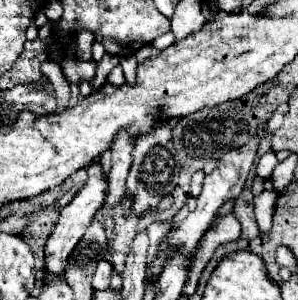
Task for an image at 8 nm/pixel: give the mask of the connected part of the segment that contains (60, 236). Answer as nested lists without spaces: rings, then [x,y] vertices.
[[[93,163],[93,167],[87,167],[87,173],[89,173],[89,179],[85,183],[85,187],[73,197],[73,201],[69,205],[65,205],[61,209],[61,215],[59,215],[59,221],[51,233],[51,237],[47,239],[47,245],[45,245],[45,275],[55,275],[55,277],[61,277],[67,269],[67,261],[69,261],[69,255],[73,251],[73,247],[79,243],[79,239],[85,235],[89,223],[93,221],[93,215],[101,209],[101,203],[105,201],[105,191],[107,191],[107,179],[101,175],[101,165],[99,163]]]

